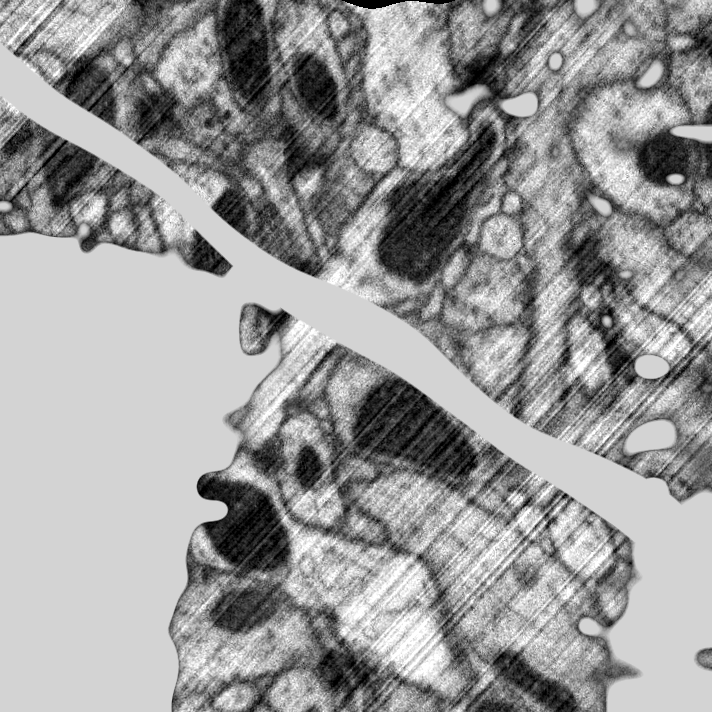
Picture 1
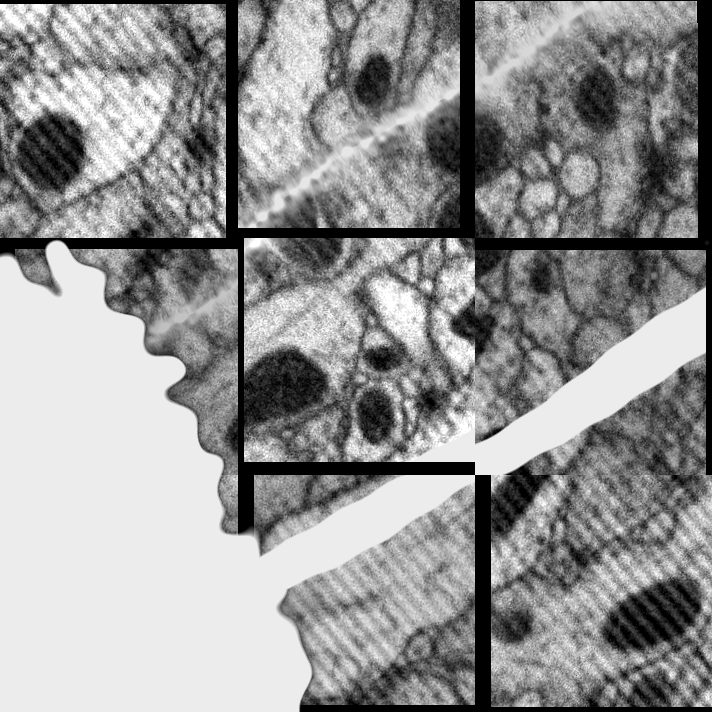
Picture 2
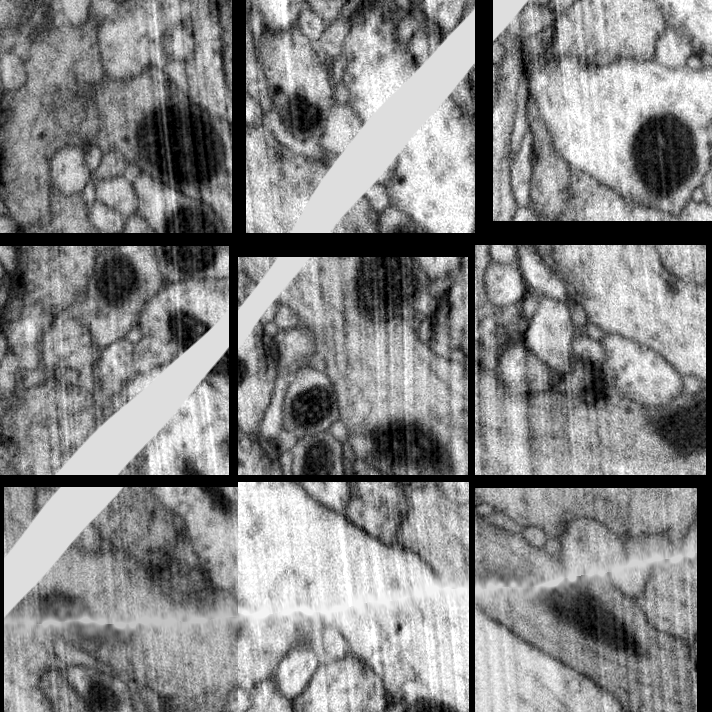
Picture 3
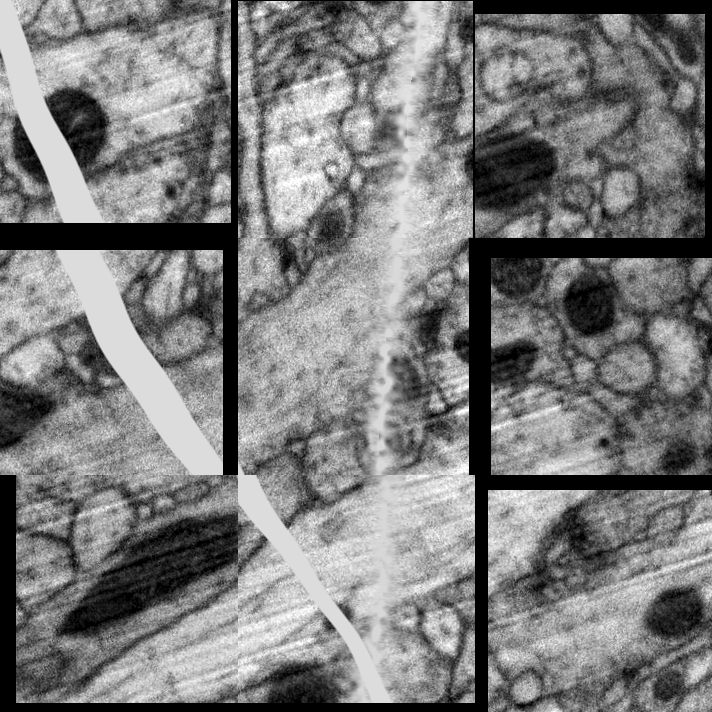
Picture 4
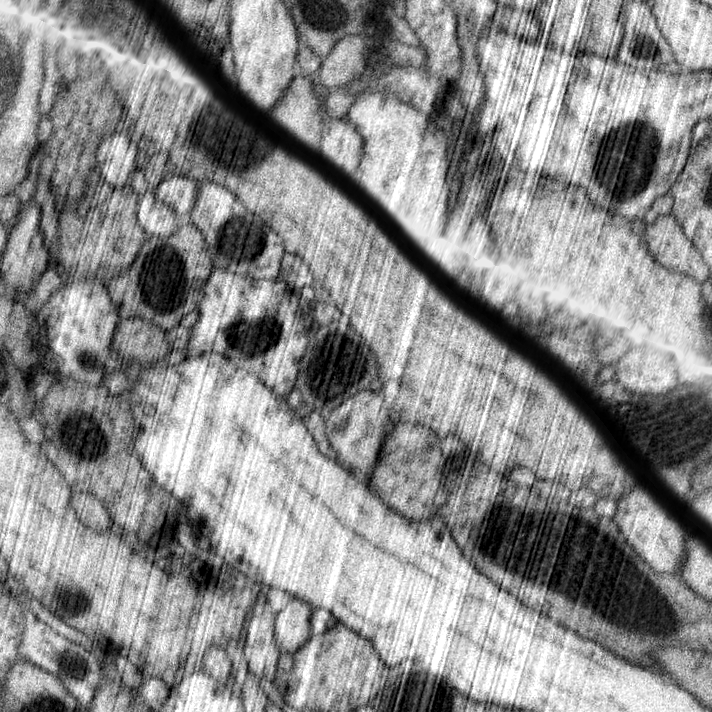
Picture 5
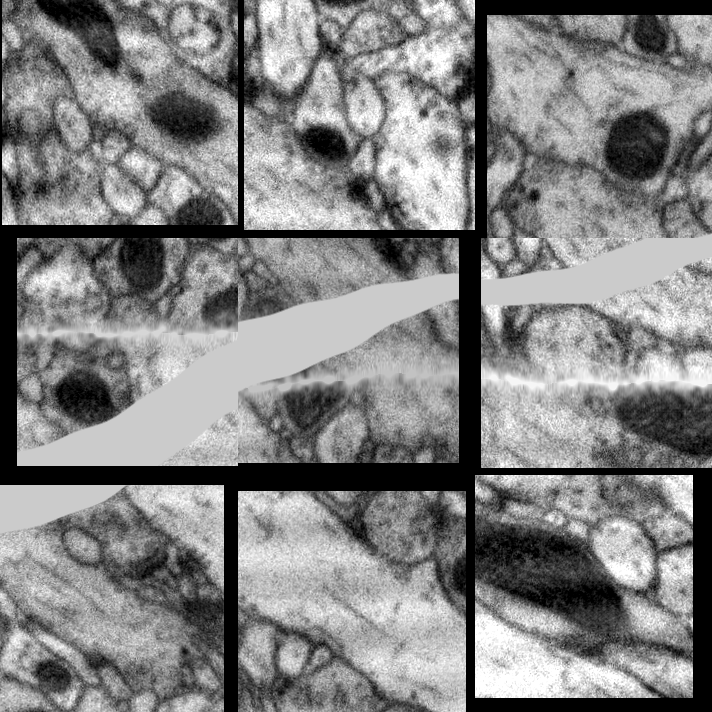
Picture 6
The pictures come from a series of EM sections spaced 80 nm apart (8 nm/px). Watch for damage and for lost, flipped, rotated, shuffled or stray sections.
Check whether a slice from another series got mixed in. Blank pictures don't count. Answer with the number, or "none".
none

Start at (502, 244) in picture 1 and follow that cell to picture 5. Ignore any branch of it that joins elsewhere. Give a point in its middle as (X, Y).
(497, 283)

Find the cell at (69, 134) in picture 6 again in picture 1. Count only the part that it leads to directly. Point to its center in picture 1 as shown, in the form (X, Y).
(89, 211)

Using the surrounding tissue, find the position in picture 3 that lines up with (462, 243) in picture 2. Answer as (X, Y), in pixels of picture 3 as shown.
(214, 264)

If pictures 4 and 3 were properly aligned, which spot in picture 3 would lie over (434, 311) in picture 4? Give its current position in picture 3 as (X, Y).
(267, 336)

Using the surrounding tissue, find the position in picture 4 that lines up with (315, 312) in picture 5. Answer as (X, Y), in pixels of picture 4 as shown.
(420, 327)

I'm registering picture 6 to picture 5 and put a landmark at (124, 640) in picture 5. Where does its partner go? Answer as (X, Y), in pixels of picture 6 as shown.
(110, 656)

